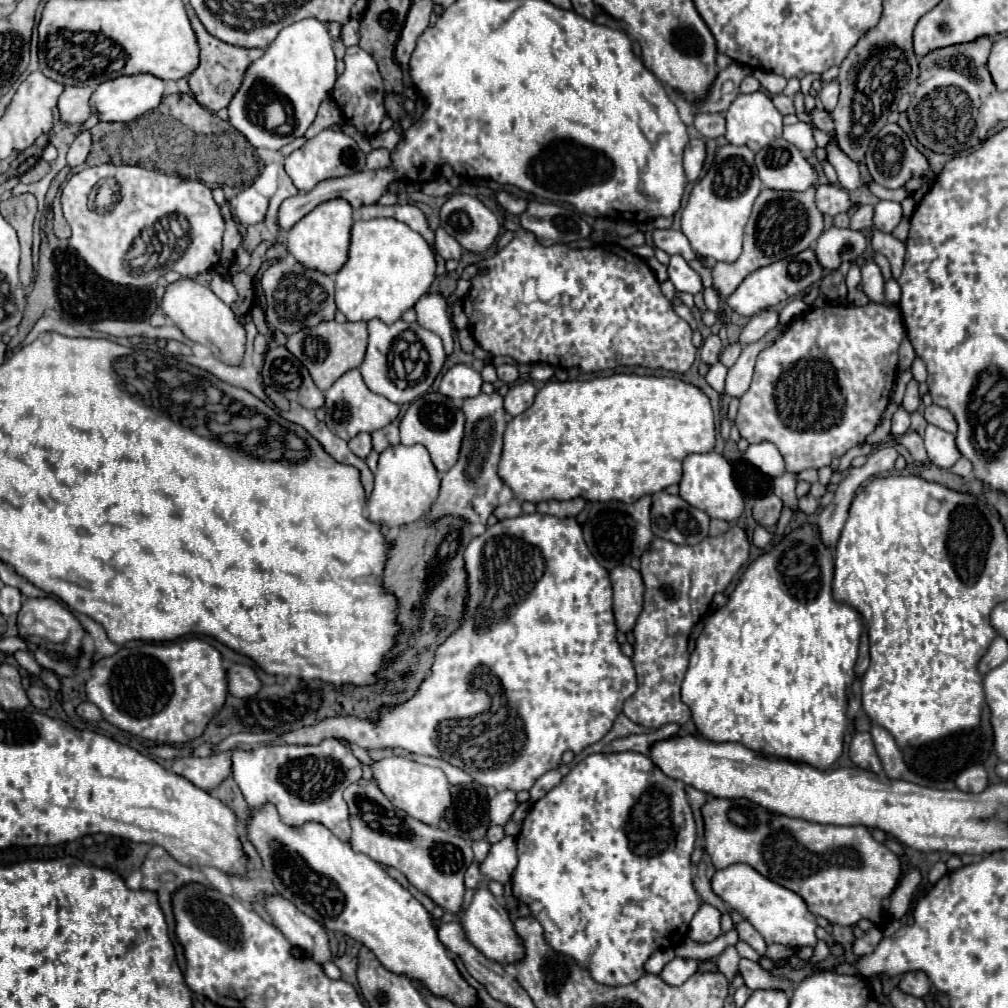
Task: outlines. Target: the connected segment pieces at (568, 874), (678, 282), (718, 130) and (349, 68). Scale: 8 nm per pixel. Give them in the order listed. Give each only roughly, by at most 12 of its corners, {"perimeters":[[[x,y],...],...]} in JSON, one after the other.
{"perimeters":[[[591,754],[517,836],[513,896],[605,986],[699,908],[685,784]],[[671,256],[669,280],[679,292],[703,290],[701,276],[683,256]],[[723,114],[695,116],[695,130],[703,138],[725,134]],[[351,46],[333,100],[365,138],[385,118],[375,60]]]}

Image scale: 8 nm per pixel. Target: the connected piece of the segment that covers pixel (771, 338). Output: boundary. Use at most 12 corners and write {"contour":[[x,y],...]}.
{"contour":[[777,324],[761,340],[747,344],[729,368],[725,392],[743,396],[751,384],[755,358],[781,338]]}

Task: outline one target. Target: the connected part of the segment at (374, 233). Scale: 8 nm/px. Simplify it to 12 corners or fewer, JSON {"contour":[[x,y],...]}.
{"contour":[[357,220],[335,274],[349,322],[393,324],[431,288],[427,240]]}

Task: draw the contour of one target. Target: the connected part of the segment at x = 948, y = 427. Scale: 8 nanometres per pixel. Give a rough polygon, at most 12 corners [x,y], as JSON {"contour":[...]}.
{"contour":[[925,408],[925,420],[951,434],[957,422],[947,408]]}

